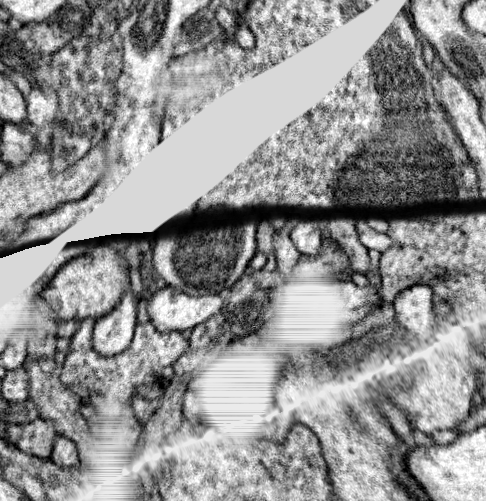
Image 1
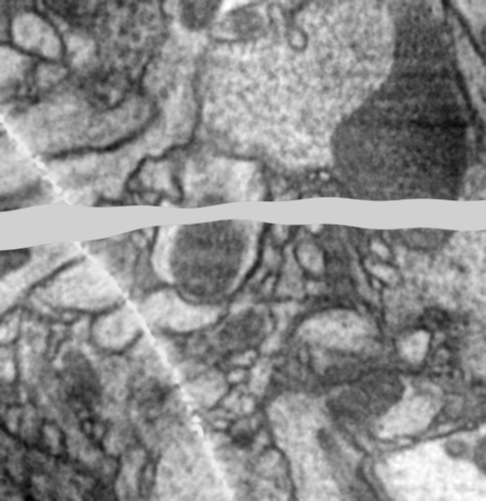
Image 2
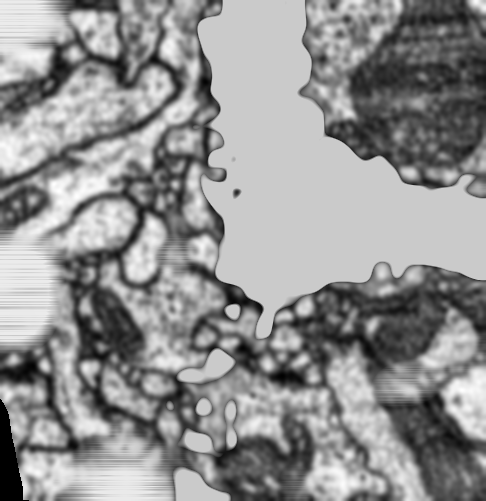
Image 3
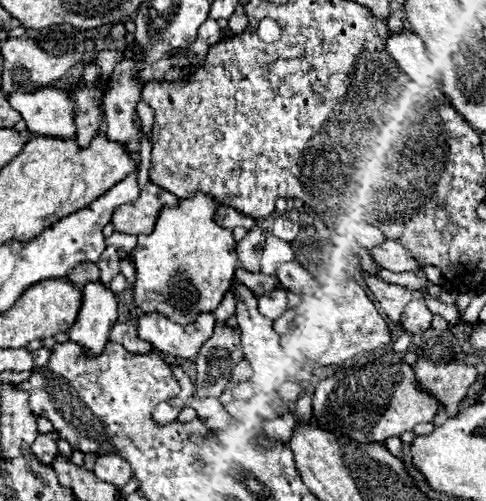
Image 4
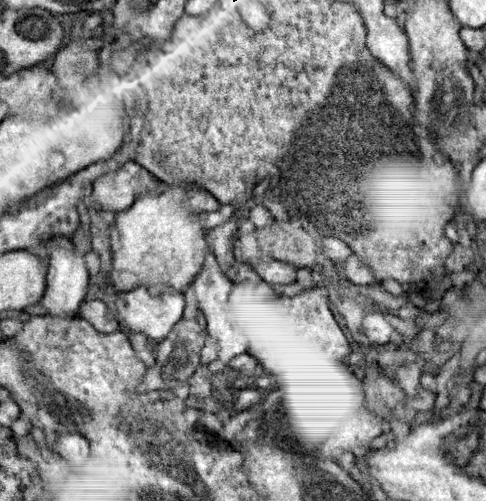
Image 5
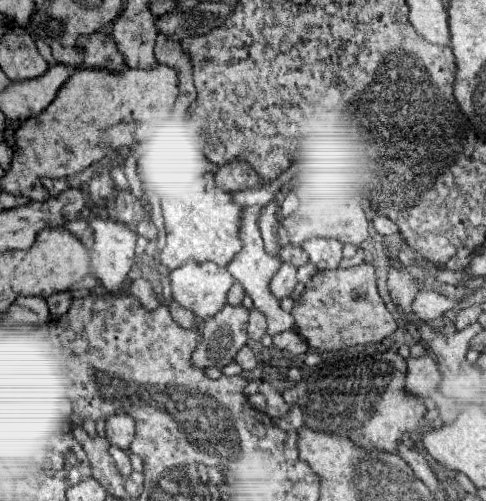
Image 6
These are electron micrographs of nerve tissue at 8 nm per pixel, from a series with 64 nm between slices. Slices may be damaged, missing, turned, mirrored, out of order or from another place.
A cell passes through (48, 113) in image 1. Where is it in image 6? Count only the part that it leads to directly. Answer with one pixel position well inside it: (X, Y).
(100, 52)

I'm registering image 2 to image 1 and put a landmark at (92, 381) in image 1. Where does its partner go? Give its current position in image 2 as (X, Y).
(86, 374)

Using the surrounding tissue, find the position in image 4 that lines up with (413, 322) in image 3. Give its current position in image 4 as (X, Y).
(374, 381)

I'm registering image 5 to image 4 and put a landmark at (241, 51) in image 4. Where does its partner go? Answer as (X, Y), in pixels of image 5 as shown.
(228, 36)

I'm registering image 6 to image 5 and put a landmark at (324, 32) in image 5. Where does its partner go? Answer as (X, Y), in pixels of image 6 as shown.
(368, 9)

